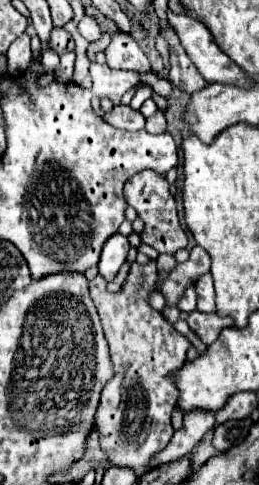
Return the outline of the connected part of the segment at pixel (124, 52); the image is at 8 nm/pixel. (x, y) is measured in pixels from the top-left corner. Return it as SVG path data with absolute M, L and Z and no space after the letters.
M111 33L111 45L105 49L107 65L123 65L123 69L131 71L151 71L149 59L141 51L141 47L133 41L131 35Z

